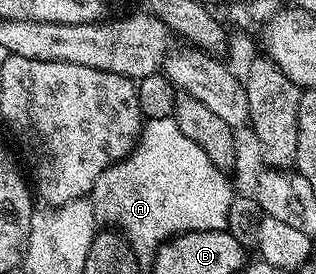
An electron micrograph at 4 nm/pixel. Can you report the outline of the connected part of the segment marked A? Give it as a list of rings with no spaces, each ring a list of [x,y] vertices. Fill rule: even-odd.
[[[174,118],[148,119],[135,142],[135,149],[124,160],[119,160],[99,175],[89,194],[89,201],[100,225],[126,236],[136,256],[151,258],[166,240],[181,232],[226,228],[233,197],[227,176],[224,169],[209,162],[209,154],[205,154],[193,138],[185,138],[185,134],[181,134],[181,126],[177,126]]]

